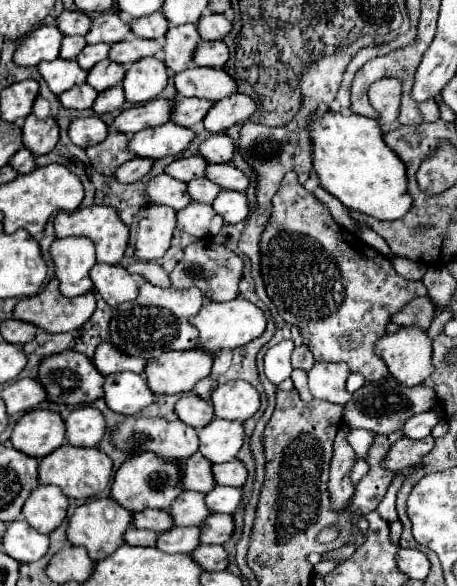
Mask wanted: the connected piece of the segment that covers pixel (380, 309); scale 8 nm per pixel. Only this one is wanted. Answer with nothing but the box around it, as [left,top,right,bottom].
[261,171,427,383]

